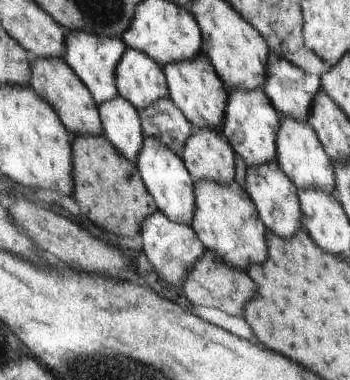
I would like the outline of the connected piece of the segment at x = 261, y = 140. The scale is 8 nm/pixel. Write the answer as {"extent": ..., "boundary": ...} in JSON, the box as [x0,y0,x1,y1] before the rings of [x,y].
{"extent":[221,88,281,167],"boundary":[[[261,88],[232,89],[231,98],[228,99],[228,120],[223,120],[221,131],[236,149],[236,154],[240,154],[248,167],[263,165],[272,161],[278,163],[275,156],[278,154],[278,130],[281,119],[280,112],[274,107],[271,99]]]}

